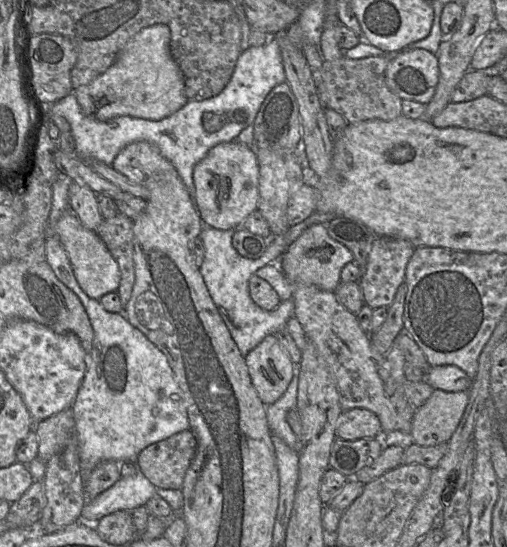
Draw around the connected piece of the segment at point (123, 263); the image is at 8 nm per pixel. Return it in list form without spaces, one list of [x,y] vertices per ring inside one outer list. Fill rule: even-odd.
[[[119,212],[113,218],[103,219],[95,231],[119,265],[121,280],[117,292],[123,307],[129,302],[135,284],[133,226],[134,220]]]

